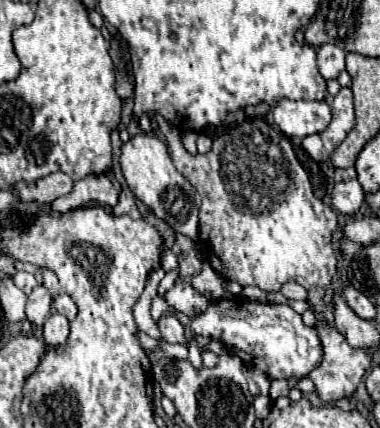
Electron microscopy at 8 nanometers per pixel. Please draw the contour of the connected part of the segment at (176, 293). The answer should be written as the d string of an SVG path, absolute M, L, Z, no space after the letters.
M181 280L175 282L175 286L165 294L165 300L177 312L183 312L189 318L195 318L209 308L209 300L201 292L197 292L191 284Z

